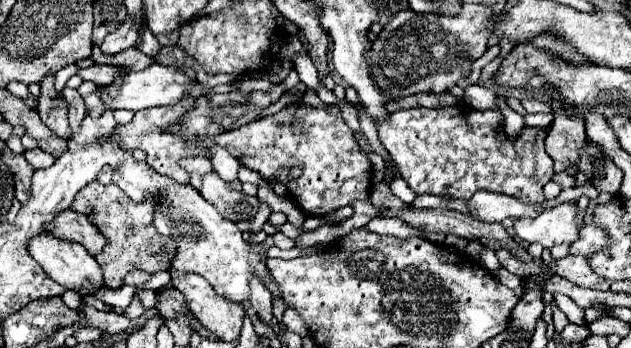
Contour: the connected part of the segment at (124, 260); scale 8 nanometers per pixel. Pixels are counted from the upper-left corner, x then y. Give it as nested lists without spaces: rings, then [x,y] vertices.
[[[92,181],[78,193],[78,197],[72,203],[72,209],[88,215],[88,219],[102,231],[102,235],[106,235],[106,247],[96,257],[96,261],[104,271],[106,287],[118,289],[126,273],[136,269],[146,273],[156,273],[170,267],[170,259],[174,259],[176,255],[176,243],[174,239],[158,235],[156,229],[152,227],[152,217],[154,217],[152,201],[134,203],[116,185],[102,185],[98,181]]]

